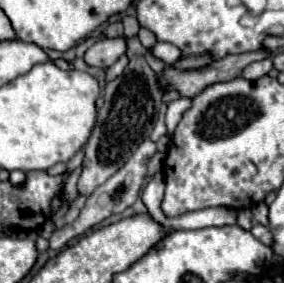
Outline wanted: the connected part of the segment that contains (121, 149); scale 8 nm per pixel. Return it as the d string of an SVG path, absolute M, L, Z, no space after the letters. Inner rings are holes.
M129 38L127 44L129 44L127 48L129 66L125 68L123 76L119 76L117 80L105 86L103 90L105 104L97 112L97 124L85 148L83 172L77 182L77 188L81 194L91 194L97 186L101 186L107 178L111 178L129 160L129 156L133 154L133 148L139 146L147 130L153 132L153 124L157 122L161 106L163 106L157 76L145 62L147 50L141 46L137 38Z

